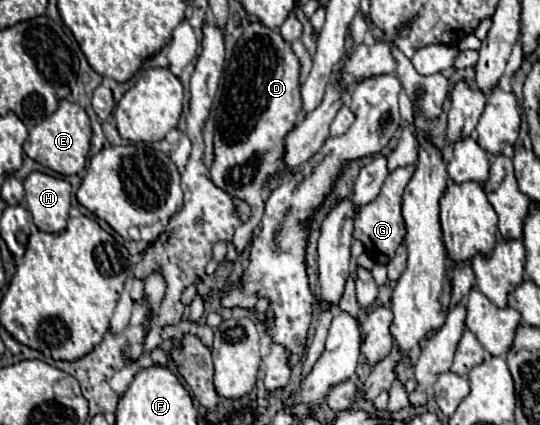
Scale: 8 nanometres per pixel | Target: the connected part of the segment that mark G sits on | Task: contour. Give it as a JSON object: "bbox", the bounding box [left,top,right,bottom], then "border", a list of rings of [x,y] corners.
{"bbox":[353,165,415,263],"border":[[[407,165],[407,167],[399,167],[393,173],[389,173],[389,177],[385,179],[379,195],[375,201],[371,201],[369,205],[365,205],[357,219],[355,219],[353,237],[363,243],[365,250],[375,261],[380,263],[388,263],[395,255],[397,247],[403,243],[403,235],[405,235],[405,225],[403,225],[403,217],[401,217],[401,197],[403,197],[403,189],[407,187],[407,183],[411,181],[415,171],[415,165]]]}

